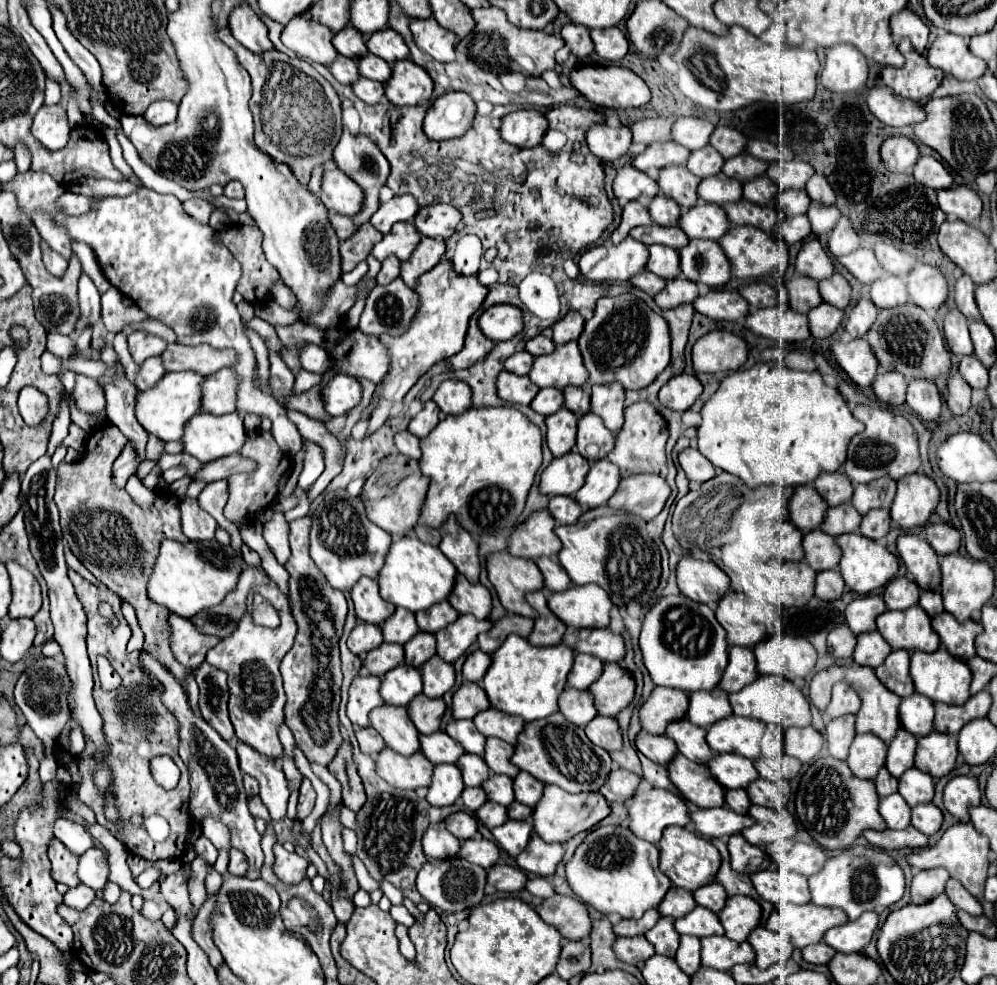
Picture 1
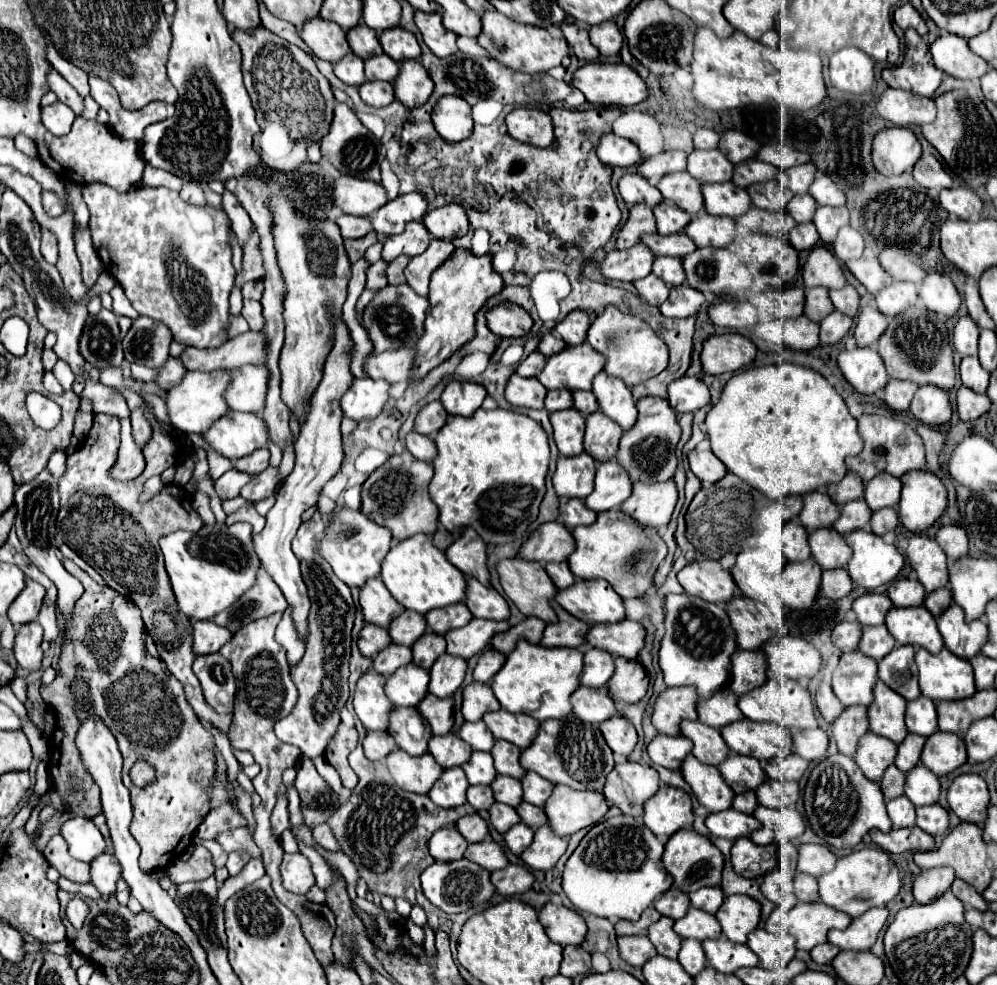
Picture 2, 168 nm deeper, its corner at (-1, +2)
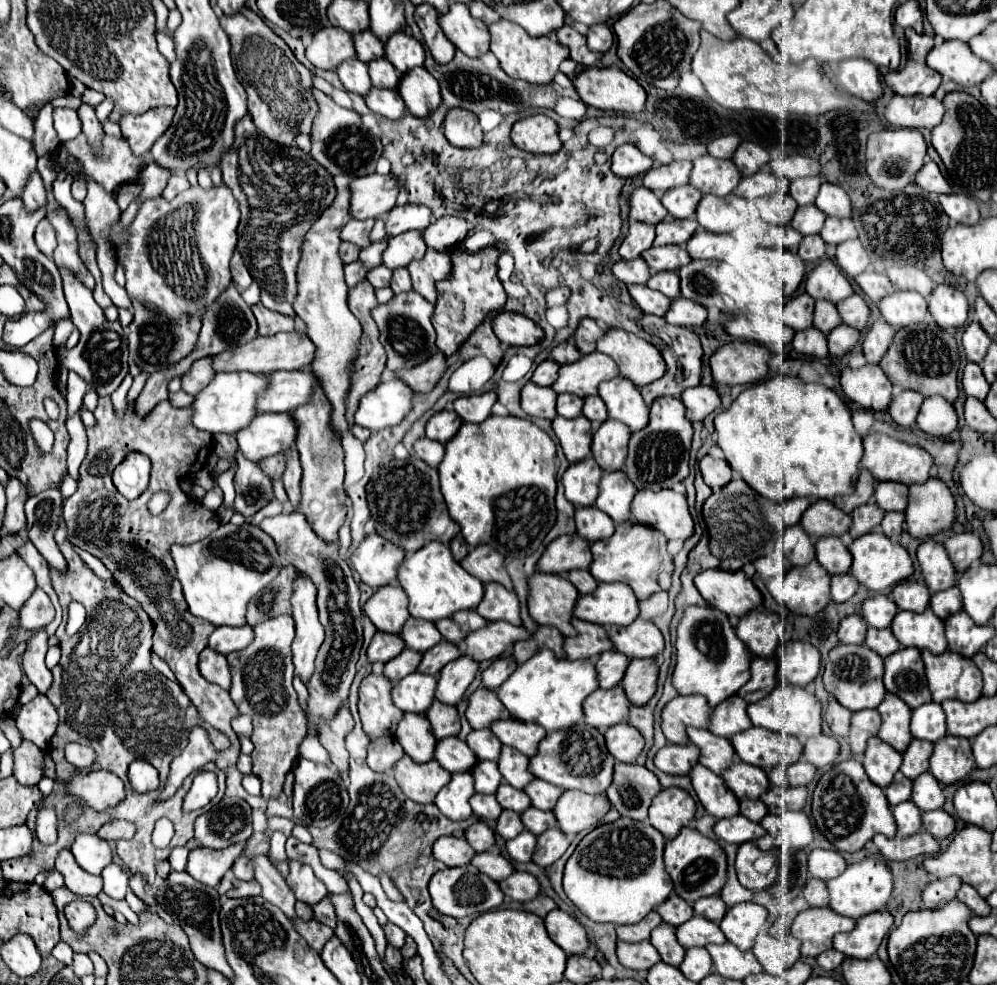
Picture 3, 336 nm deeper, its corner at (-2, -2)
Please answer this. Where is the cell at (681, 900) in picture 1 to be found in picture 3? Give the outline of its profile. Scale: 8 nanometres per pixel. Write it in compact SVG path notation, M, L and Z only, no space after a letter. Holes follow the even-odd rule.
M671 893L669 899L665 899L659 907L657 907L657 913L663 917L665 923L673 925L673 927L679 927L681 923L685 923L687 919L691 919L695 913L693 913L693 907L683 901L679 895Z

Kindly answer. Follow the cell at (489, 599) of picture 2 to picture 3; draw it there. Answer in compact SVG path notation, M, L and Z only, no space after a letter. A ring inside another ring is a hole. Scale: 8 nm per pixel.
M499 583L485 585L485 595L475 611L487 621L507 621L513 625L521 625L517 595L513 591L507 591Z

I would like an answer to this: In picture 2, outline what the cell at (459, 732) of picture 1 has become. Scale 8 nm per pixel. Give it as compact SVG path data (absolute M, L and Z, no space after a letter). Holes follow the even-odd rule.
M476 721L476 723L464 723L460 733L458 733L460 739L464 739L474 751L490 751L494 743L494 737L490 739L490 731L486 727L484 721Z

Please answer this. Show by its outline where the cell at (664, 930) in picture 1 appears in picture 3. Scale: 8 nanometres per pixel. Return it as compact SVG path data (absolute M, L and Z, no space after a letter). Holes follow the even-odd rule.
M661 923L651 931L651 945L659 951L661 959L673 967L679 967L685 955L685 949L677 943L675 927L669 927L669 923Z

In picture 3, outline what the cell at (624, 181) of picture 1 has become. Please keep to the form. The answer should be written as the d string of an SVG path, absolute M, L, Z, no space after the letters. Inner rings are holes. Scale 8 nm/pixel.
M637 187L629 197L629 217L635 221L657 225L667 217L667 211L653 191L649 191L647 187Z

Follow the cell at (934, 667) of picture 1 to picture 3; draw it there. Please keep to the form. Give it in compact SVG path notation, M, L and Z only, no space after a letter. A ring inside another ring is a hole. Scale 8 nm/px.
M921 651L921 655L935 703L943 703L945 699L975 701L981 697L981 673L971 659L965 659L953 651L945 651L941 655Z

